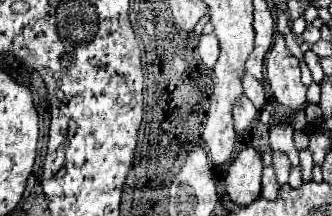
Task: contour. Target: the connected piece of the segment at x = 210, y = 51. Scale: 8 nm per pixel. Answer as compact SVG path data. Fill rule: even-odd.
M214 34L208 36L200 36L198 40L198 54L202 58L202 62L212 68L216 64L216 58L220 54L220 46L218 46L218 38Z

